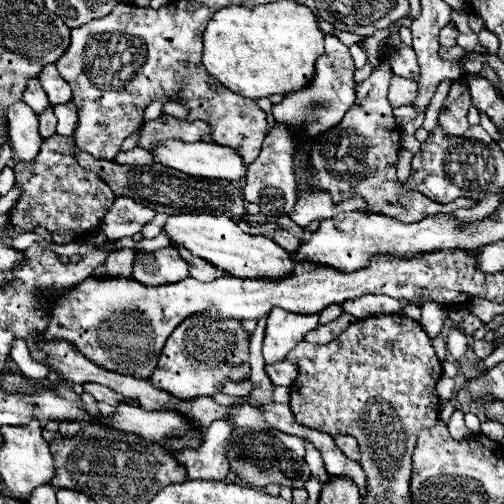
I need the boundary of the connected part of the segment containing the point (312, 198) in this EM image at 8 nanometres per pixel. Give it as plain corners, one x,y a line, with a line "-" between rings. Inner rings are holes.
309,188
309,192
299,190
299,200
289,218
297,226
305,228
313,220
325,220
343,210
365,210
365,208
367,204
361,198
345,200
343,204
333,204
333,200
329,200
329,192
317,192
317,188

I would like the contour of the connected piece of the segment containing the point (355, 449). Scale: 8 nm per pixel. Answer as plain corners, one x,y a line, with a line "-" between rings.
335,436
335,444
343,450
345,456
349,456
351,460
361,460
361,450
357,440
353,440
353,436

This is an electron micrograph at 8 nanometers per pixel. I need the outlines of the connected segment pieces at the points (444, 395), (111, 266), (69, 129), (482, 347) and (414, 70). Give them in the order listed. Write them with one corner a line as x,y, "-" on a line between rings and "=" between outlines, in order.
443,376
443,378
437,382
437,394
439,394
439,400
441,400
441,402
451,400
451,398
453,398
453,392
455,392
455,380
=
123,248
123,250
113,250
107,260
105,260
105,268
107,274
111,278
115,276
131,276
133,274
133,264
137,258
137,250
131,248
=
73,102
53,106
53,112
57,116
57,134
61,136
73,136
73,128
77,128
77,106
=
484,339
473,340
473,352
475,352
479,358
487,358
493,351
493,348
495,348
495,344
489,343
=
401,44
399,52
393,56
391,64
393,64
393,72
395,72
397,76
411,78
411,80
419,80
421,68
419,68
419,64
417,64
417,56
415,56
415,52
413,52
411,46

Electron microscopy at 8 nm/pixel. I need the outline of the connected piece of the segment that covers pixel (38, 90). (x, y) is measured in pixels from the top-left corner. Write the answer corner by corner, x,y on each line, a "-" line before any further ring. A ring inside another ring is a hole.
33,78
33,80
27,82
27,90
25,90
25,94
23,94
23,102
25,102
35,114
41,114
41,112
45,112
45,108
51,108
51,104
49,104
49,100
47,100
47,94
43,92
43,88
41,88
41,84
39,84
37,78

